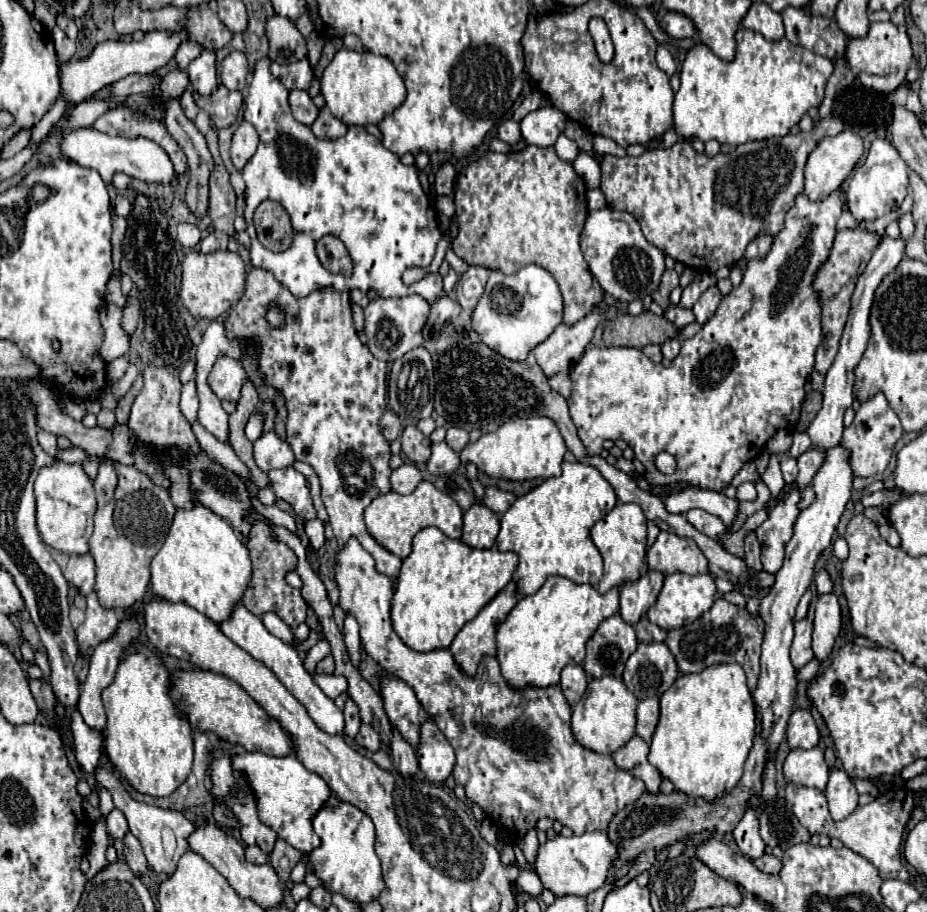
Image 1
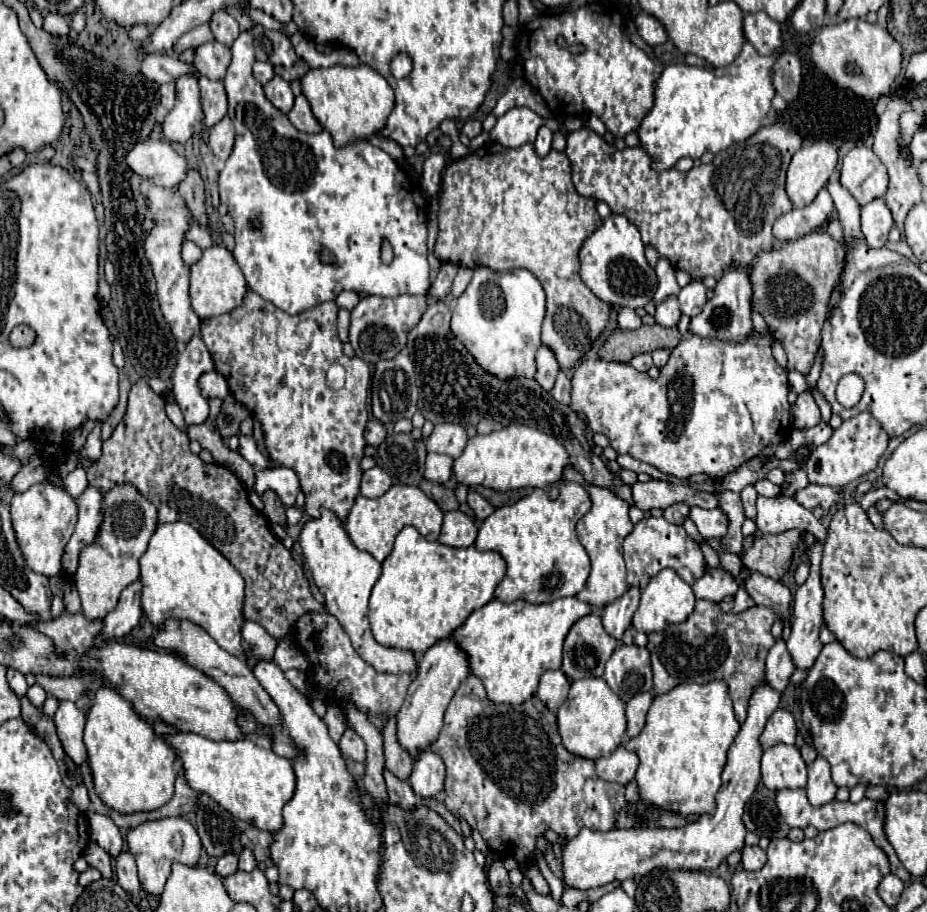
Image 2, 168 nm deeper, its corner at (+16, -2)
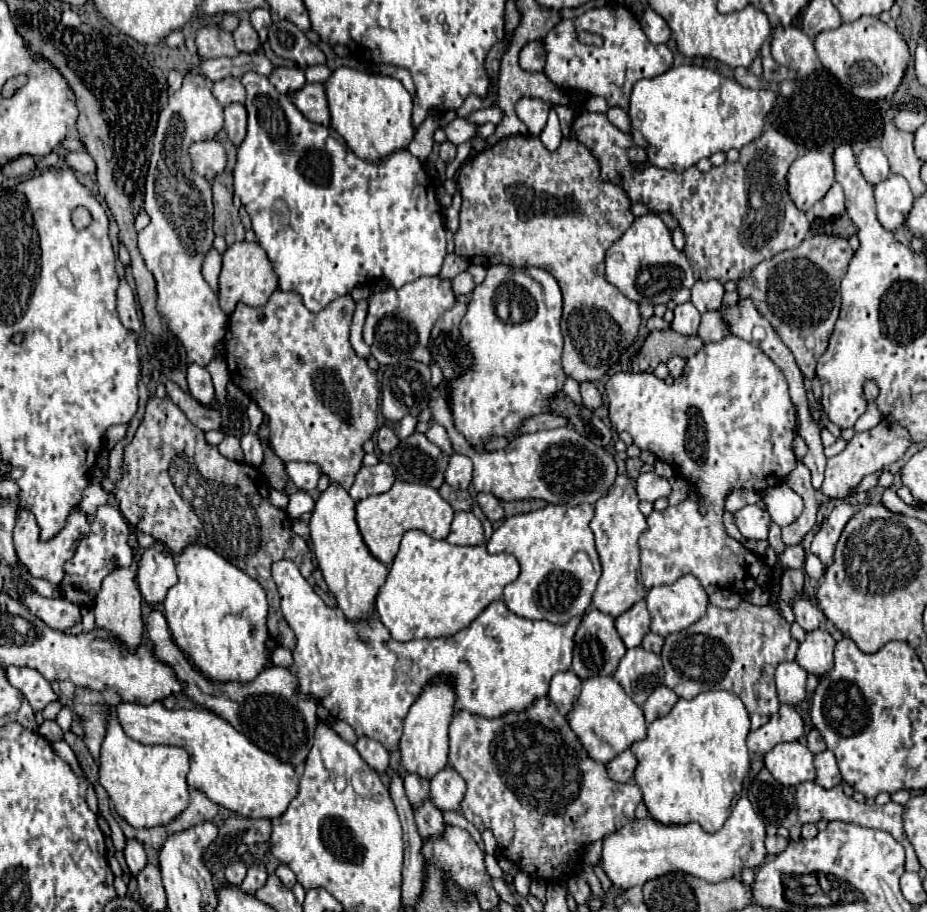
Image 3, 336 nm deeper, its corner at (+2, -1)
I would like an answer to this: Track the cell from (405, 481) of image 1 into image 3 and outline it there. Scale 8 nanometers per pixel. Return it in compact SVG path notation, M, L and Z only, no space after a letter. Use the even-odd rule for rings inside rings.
M378 463L374 467L362 467L350 489L350 497L358 501L370 495L386 493L394 485L394 481L396 481L396 475L388 463Z

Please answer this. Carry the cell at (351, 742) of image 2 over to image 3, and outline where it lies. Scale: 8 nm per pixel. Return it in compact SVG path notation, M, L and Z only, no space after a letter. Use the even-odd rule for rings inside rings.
M360 737L356 743L356 749L360 753L360 757L376 771L386 771L388 769L388 751L382 747L382 743L368 739L368 737Z

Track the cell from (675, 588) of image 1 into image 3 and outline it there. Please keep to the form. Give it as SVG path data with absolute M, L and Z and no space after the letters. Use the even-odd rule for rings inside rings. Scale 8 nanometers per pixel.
M686 575L686 577L680 577L678 581L674 581L672 585L660 585L660 587L650 589L646 603L648 603L650 617L652 617L650 631L666 637L668 633L678 633L678 631L690 627L692 623L696 623L702 617L702 613L706 613L708 595L696 577Z

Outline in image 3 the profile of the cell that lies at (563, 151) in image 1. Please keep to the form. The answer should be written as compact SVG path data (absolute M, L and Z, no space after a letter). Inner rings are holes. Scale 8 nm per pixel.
M554 109L550 111L548 123L546 123L546 127L544 127L544 131L542 131L540 139L542 139L542 143L546 145L546 149L548 149L548 151L556 151L556 149L558 149L558 145L560 145L560 141L562 141L560 121L558 121L558 115L556 115L556 111L554 111Z

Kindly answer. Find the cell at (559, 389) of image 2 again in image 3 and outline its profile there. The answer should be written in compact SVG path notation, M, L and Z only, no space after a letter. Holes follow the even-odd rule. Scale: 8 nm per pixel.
M580 383L580 395L582 395L582 403L588 409L596 409L602 405L602 395L600 391L594 387L594 383Z

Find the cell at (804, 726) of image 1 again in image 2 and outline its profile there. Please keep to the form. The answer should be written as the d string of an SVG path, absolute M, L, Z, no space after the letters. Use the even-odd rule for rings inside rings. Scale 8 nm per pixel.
M778 708L766 722L764 732L760 734L760 746L770 748L774 744L794 744L796 740L796 722L788 710Z

